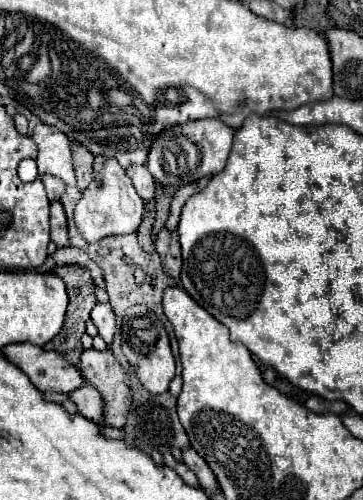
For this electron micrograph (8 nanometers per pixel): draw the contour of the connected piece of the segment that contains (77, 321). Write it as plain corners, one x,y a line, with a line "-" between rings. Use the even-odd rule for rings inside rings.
58,266
54,268
68,290
70,304
66,312
66,322
62,332
48,344
48,350
56,350
58,354
68,354
68,350
82,350
80,338
86,332
86,322
90,318
90,310
96,304
94,300
94,284
90,274
78,266

